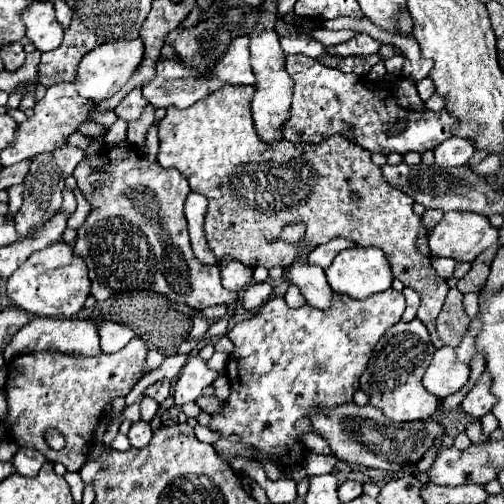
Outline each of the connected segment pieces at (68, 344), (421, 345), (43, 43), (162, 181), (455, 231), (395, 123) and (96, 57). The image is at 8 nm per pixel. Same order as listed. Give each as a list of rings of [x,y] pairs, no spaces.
[[[34,317],[30,319],[24,329],[14,333],[10,339],[10,345],[4,349],[4,361],[10,361],[18,355],[24,353],[34,353],[34,351],[62,351],[62,353],[78,353],[78,355],[96,355],[102,353],[100,349],[100,335],[98,327],[88,321],[88,319],[50,319],[50,317]]]
[[[412,319],[412,321],[400,321],[396,325],[392,325],[376,343],[372,357],[366,365],[366,371],[360,377],[360,389],[370,395],[370,403],[378,409],[382,409],[382,413],[386,415],[386,419],[390,421],[418,421],[418,419],[426,419],[430,417],[436,409],[438,409],[438,399],[432,393],[426,393],[426,389],[422,389],[422,375],[428,369],[430,361],[434,355],[434,345],[430,343],[430,335],[426,331],[426,327],[422,325],[422,321]]]
[[[34,1],[26,13],[22,13],[22,19],[26,23],[26,37],[38,51],[52,51],[62,43],[64,29],[56,21],[54,5],[50,1]]]
[[[104,128],[102,135],[94,137],[99,143],[98,155],[84,158],[72,173],[92,207],[74,243],[74,255],[82,257],[90,271],[90,295],[104,301],[118,293],[146,289],[194,309],[232,305],[238,295],[222,287],[218,267],[202,265],[192,253],[182,211],[190,193],[186,177],[178,169],[162,169],[146,161],[129,148],[127,140],[105,150],[107,131]]]
[[[450,211],[430,233],[430,249],[436,257],[474,261],[486,247],[498,245],[499,229],[478,213]]]
[[[288,55],[286,71],[294,79],[292,115],[284,129],[284,137],[288,141],[320,143],[332,135],[352,133],[358,145],[370,153],[404,155],[408,151],[432,151],[438,143],[452,137],[450,129],[454,127],[454,119],[446,113],[446,109],[438,113],[430,109],[424,113],[402,109],[390,91],[372,85],[364,77],[324,67],[306,55]]]
[[[140,37],[134,41],[114,41],[110,45],[92,49],[90,53],[86,53],[86,57],[82,57],[82,61],[78,63],[78,69],[76,69],[74,85],[76,85],[78,95],[84,99],[92,99],[92,101],[104,101],[104,99],[112,97],[132,77],[132,73],[136,71],[136,67],[142,61],[142,53],[144,53],[144,45],[142,45]]]

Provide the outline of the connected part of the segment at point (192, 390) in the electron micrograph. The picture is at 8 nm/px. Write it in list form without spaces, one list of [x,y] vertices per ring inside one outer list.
[[[198,355],[190,357],[190,361],[182,367],[182,371],[178,375],[178,383],[174,389],[174,403],[184,405],[190,401],[196,401],[198,395],[202,393],[202,389],[212,385],[212,381],[220,375],[224,375],[224,371],[218,373],[218,371],[208,369],[206,361],[202,361]]]

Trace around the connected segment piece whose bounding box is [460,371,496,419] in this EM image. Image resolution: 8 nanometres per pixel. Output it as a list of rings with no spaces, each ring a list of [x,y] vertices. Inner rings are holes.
[[[484,371],[480,375],[480,379],[474,383],[474,387],[468,391],[468,395],[464,397],[464,401],[460,403],[460,407],[472,415],[474,419],[482,419],[486,413],[492,411],[494,407],[494,395],[490,393],[490,385],[492,385],[492,379],[490,379],[490,373]]]

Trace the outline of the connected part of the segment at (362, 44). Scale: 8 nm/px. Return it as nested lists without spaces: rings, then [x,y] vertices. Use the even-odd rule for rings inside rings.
[[[360,33],[350,41],[326,47],[326,53],[336,55],[336,57],[366,56],[377,53],[380,47],[381,44],[378,41],[373,40],[372,37],[365,33]]]

